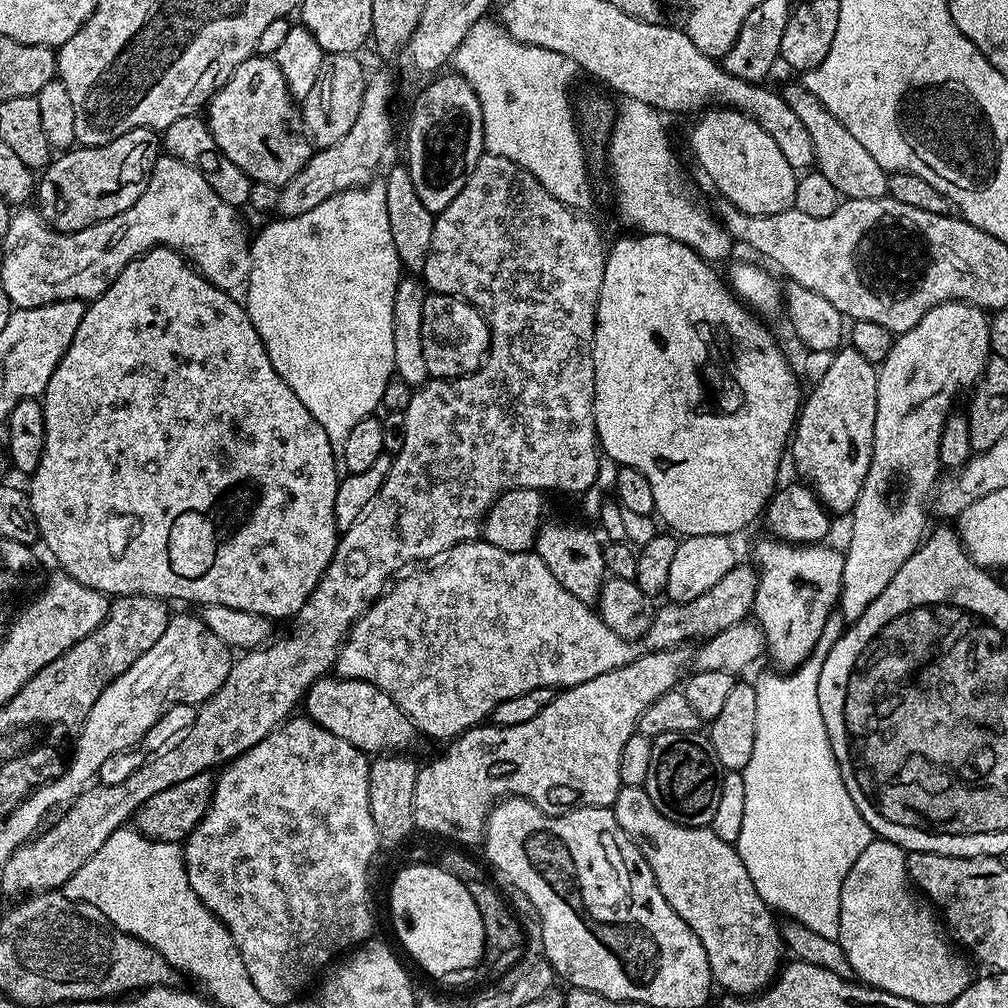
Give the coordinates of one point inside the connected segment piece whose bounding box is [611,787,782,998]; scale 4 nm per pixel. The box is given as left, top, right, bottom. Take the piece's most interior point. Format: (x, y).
(702, 877)

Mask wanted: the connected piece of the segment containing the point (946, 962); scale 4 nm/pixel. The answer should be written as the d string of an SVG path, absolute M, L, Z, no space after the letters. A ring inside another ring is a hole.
M873 838L870 846L858 854L858 862L850 866L850 874L846 874L846 882L842 882L838 934L842 950L846 958L850 958L853 973L863 983L898 994L898 998L910 998L910 1002L918 1002L921 1006L946 1006L972 985L974 973L964 961L965 953L946 931L937 909L914 887L908 876L905 849L889 840Z

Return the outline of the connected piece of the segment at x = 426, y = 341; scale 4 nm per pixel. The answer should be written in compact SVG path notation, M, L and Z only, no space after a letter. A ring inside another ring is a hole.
M439 290L425 295L422 306L422 358L426 358L429 377L450 380L475 372L483 365L489 347L488 323L473 304Z

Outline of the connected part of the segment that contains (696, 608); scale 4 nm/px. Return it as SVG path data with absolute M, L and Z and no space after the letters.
M737 566L727 572L708 592L687 602L668 602L660 613L652 616L652 625L646 633L647 647L652 650L672 650L683 640L707 638L726 630L730 626L741 623L744 616L754 608L754 580Z

